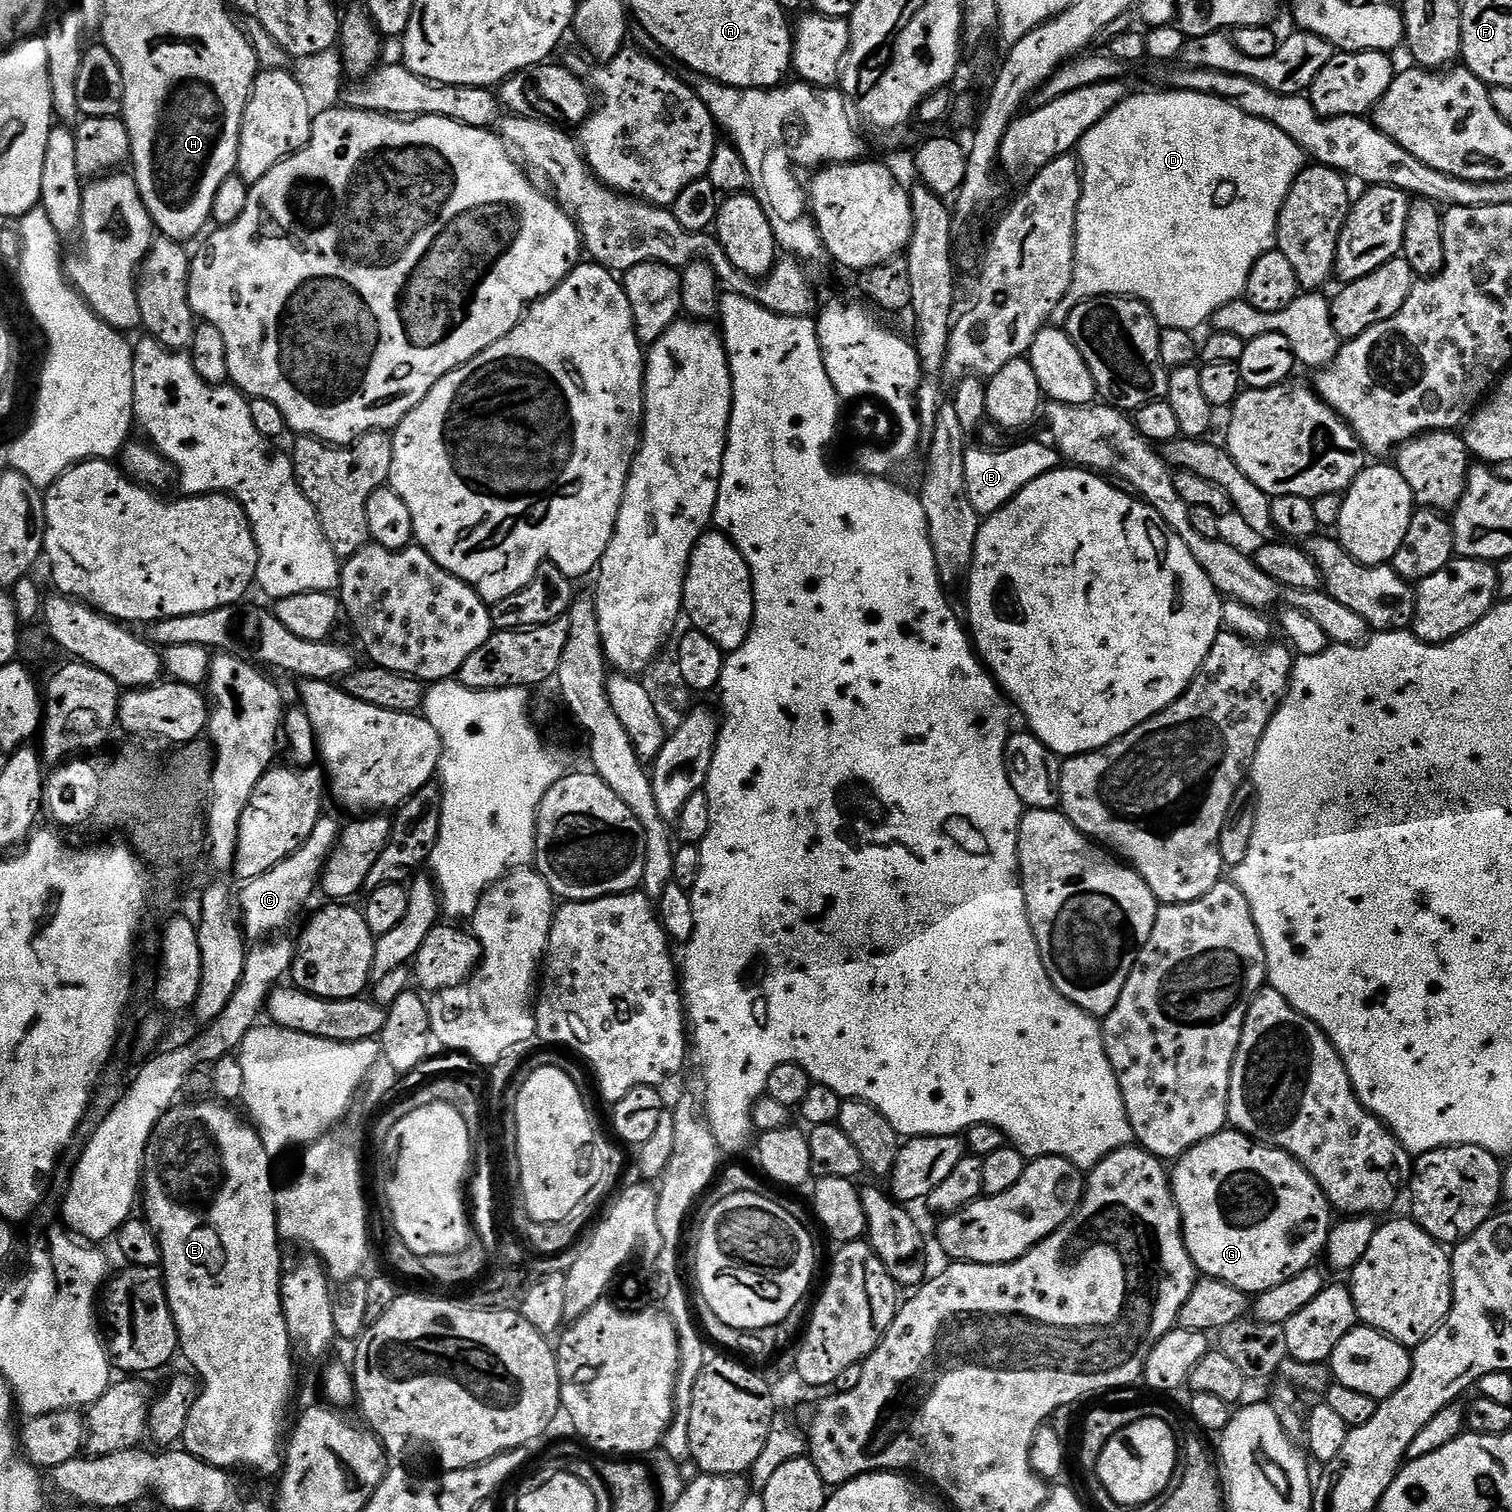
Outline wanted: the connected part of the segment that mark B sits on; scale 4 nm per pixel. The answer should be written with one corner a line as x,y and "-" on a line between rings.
1051,443
1045,444
1016,444
1013,448
1001,447
997,450
992,446
965,447
964,461
966,462
966,494
970,494
970,503
981,518
992,516
1006,502
1010,502
1034,478
1047,472
1053,472
1061,467
1062,457

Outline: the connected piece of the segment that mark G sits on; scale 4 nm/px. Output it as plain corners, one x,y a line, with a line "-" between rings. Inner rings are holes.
1225,1130
1219,1132
1217,1136
1206,1138
1198,1146
1194,1146
1189,1152
1182,1154
1180,1159
1171,1165
1170,1179
1172,1193
1180,1211
1180,1226
1184,1230
1184,1245
1190,1258
1196,1263
1197,1273
1226,1282
1243,1292
1259,1294
1274,1286
1282,1286
1282,1282
1290,1282
1290,1278
1302,1274
1302,1270
1313,1267
1319,1261
1316,1259
1319,1256
1321,1259
1322,1253
1327,1249
1328,1233
1334,1223
1333,1209
1329,1208
1324,1191
1317,1186
1311,1174
1293,1156
1282,1150
1270,1148
1266,1144
1257,1144
1249,1136
1243,1136
1241,1132

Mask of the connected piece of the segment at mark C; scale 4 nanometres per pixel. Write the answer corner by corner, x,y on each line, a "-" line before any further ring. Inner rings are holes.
329,814
321,815
314,826
310,838
292,856
288,856
278,866
274,866
266,874
247,881
244,889
238,892
238,907
242,917
245,933
249,937
268,938
279,928
284,928
292,920
296,908
300,908
308,900
312,891
317,891
324,875
324,864
336,846
342,831
341,821
336,821
-
272,932
272,933
271,933

